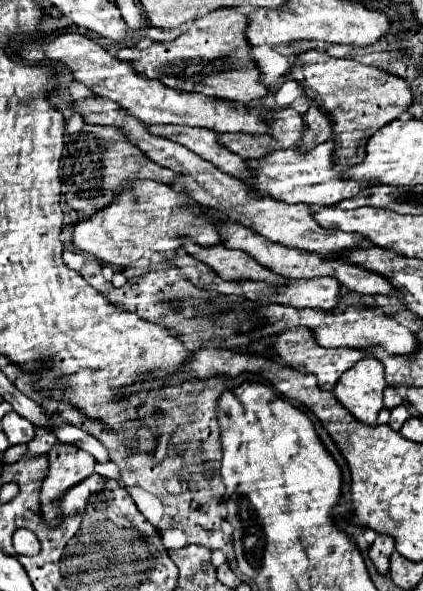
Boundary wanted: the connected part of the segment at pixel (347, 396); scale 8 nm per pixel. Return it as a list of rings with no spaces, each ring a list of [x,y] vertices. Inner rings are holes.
[[[365,357],[339,377],[335,397],[355,419],[365,425],[375,425],[377,415],[383,409],[385,387],[383,365],[375,357]]]

